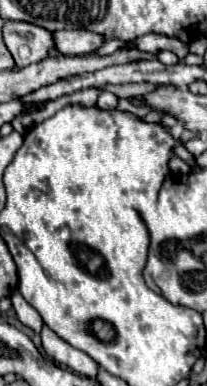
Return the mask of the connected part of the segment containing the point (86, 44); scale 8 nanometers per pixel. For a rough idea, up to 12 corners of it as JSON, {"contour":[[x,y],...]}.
{"contour":[[89,30],[53,32],[55,50],[65,56],[91,54],[105,44]]}

